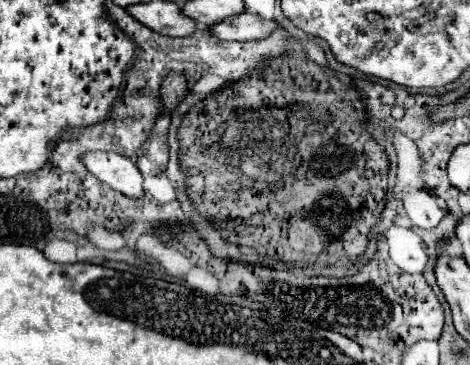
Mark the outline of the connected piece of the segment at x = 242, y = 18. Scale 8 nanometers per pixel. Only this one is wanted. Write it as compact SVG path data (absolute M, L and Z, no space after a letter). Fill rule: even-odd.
M242 13L226 19L224 23L212 25L210 31L218 39L228 41L260 41L276 31L278 23L274 19L262 19L258 15Z

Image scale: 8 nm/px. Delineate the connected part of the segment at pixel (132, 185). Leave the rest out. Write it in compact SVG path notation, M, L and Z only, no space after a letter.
M86 153L84 165L88 171L92 171L94 177L98 177L102 183L110 185L114 191L122 193L130 199L142 199L142 173L138 167L124 155L118 153Z

